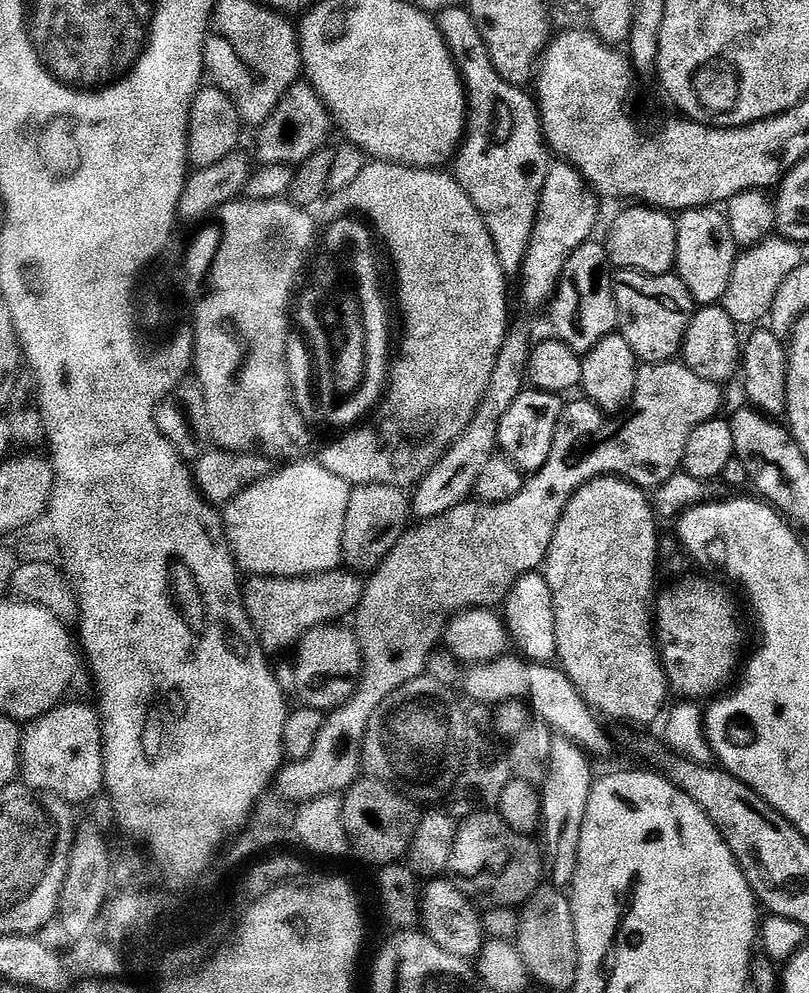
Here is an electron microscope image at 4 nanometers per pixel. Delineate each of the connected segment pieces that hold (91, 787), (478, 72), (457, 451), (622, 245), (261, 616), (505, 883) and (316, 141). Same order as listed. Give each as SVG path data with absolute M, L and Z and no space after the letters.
M61 702L45 716L31 721L20 737L20 770L23 783L36 792L48 792L70 806L95 801L105 791L104 734L95 707Z
M467 7L443 8L435 21L464 81L466 97L466 135L454 157L454 175L478 214L482 214L505 277L519 277L550 167L550 149L544 139L540 109L523 87L506 82L498 74Z
M484 410L477 411L464 433L440 455L435 466L415 485L410 496L410 512L417 521L438 518L454 510L454 506L465 503L475 493L478 474L482 474L486 462L498 454L499 425L499 419L495 415L487 416Z
M628 206L612 220L606 247L608 263L616 270L645 272L647 276L667 276L676 267L678 250L677 217L651 206Z
M333 570L317 572L314 576L257 576L249 575L242 584L244 609L250 618L256 637L260 640L265 653L280 652L283 648L291 649L310 630L335 625L343 616L351 617L356 607L362 602L365 581L351 570Z
M473 811L470 816L459 821L452 851L451 875L457 881L465 880L460 882L466 885L469 897L477 898L488 892L489 905L523 905L524 901L532 897L532 891L542 883L540 851L527 835L515 832L495 811L486 811L490 812Z
M293 90L281 98L274 114L259 125L258 132L260 137L256 140L254 152L261 156L264 164L299 166L329 143L328 135L334 132L334 121L317 92Z

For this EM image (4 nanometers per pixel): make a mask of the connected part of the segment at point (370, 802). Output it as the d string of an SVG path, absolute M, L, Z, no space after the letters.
M361 778L343 793L342 819L344 833L348 835L351 851L356 852L360 860L368 864L383 866L403 861L408 849L412 847L412 839L420 825L421 809L416 809L408 800L399 796L393 785L384 784L382 780Z

